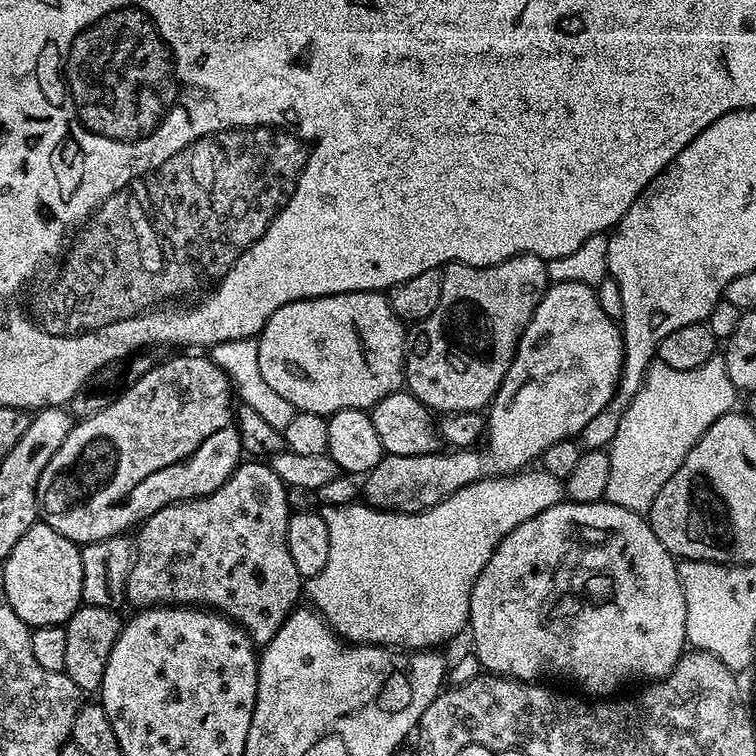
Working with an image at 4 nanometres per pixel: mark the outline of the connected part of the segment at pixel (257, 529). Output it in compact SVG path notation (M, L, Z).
M242 462L230 478L218 486L218 490L171 504L149 516L139 525L140 533L134 536L127 603L133 604L136 610L172 605L215 610L239 624L253 644L268 644L297 607L299 600L296 599L302 596L302 578L298 566L294 566L294 558L290 558L290 549L286 547L286 526L290 515L288 495L289 489L282 478L274 474L271 463Z

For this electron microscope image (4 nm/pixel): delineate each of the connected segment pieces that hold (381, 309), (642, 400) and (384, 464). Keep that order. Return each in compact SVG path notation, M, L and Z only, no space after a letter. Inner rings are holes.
M347 292L346 294L330 294L322 298L310 298L309 300L295 300L270 314L266 326L260 332L257 339L258 365L262 370L262 377L266 383L275 391L290 402L295 411L309 412L319 416L332 416L338 410L350 410L351 408L362 408L371 410L378 402L381 402L387 395L401 391L404 379L404 350L406 347L405 325L394 314L394 310L388 305L388 298L384 292Z
M723 355L712 356L710 362L698 366L694 370L674 370L674 366L666 366L659 362L649 363L648 372L644 375L638 394L634 394L634 398L624 415L625 421L628 422L618 426L618 434L614 434L611 445L607 449L608 457L610 458L610 482L606 482L604 500L620 507L625 507L626 510L641 514L647 513L654 502L654 498L658 498L658 490L662 490L662 486L666 486L666 482L670 482L670 478L678 470L678 466L682 466L682 462L686 462L686 454L690 454L690 450L698 442L698 438L702 438L702 434L706 430L710 430L710 426L714 426L714 422L718 422L718 418L722 418L727 412L733 411L737 407L736 396L738 396L738 390L734 386L734 382L730 382L730 374L726 374L726 362Z
M576 281L553 283L534 310L516 347L514 362L510 362L510 370L506 370L502 386L486 409L486 424L490 429L488 445L481 452L470 447L414 454L413 457L386 454L378 466L363 477L363 499L371 507L383 508L385 512L425 512L430 506L438 506L438 502L462 490L462 486L470 486L491 476L510 476L527 469L531 460L539 461L543 457L546 446L579 437L582 426L586 426L586 422L590 422L590 418L594 418L594 414L598 414L598 410L602 410L602 406L606 406L606 402L610 402L616 393L623 361L621 325L612 320L602 306L598 306L595 287Z

